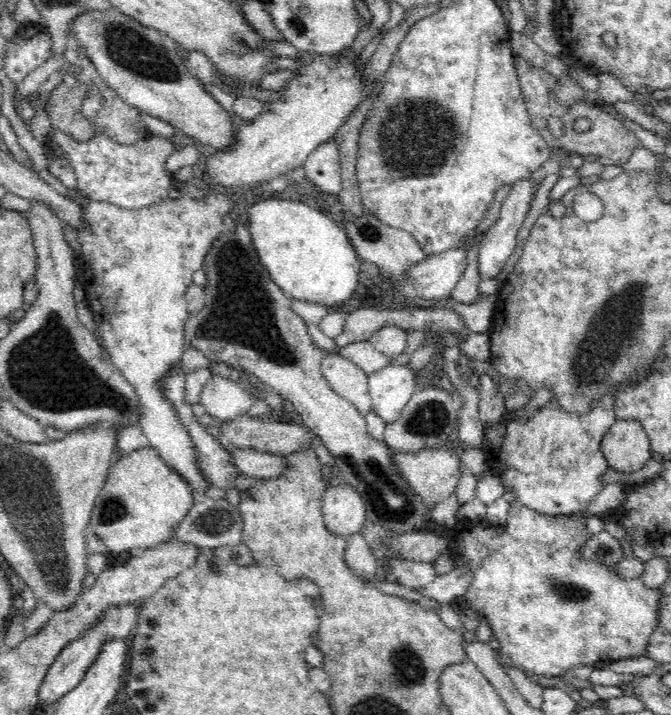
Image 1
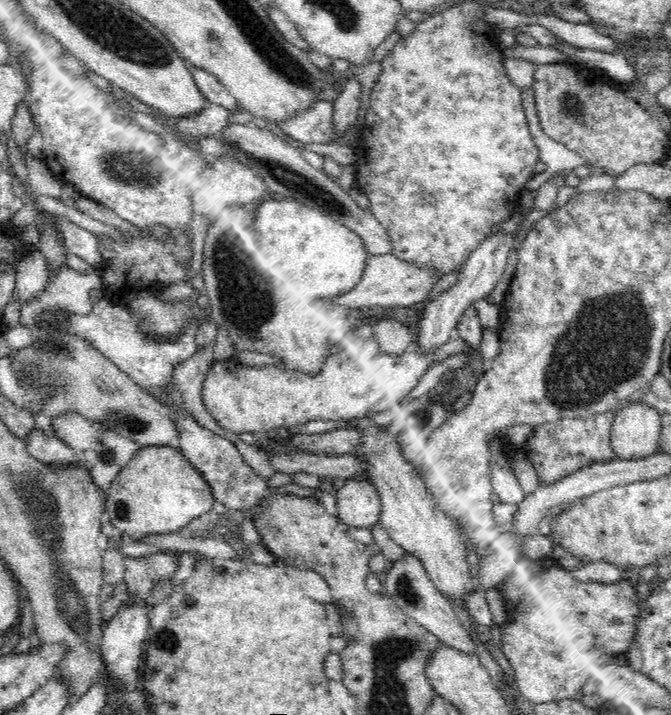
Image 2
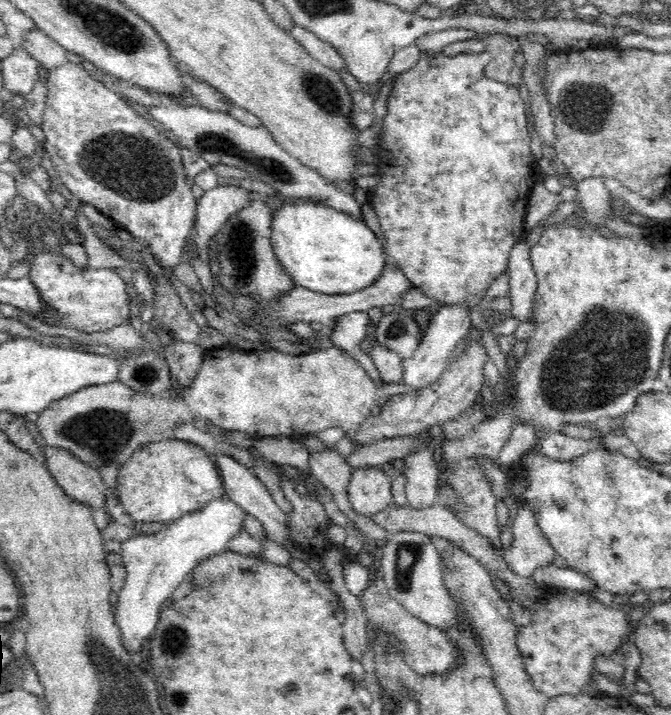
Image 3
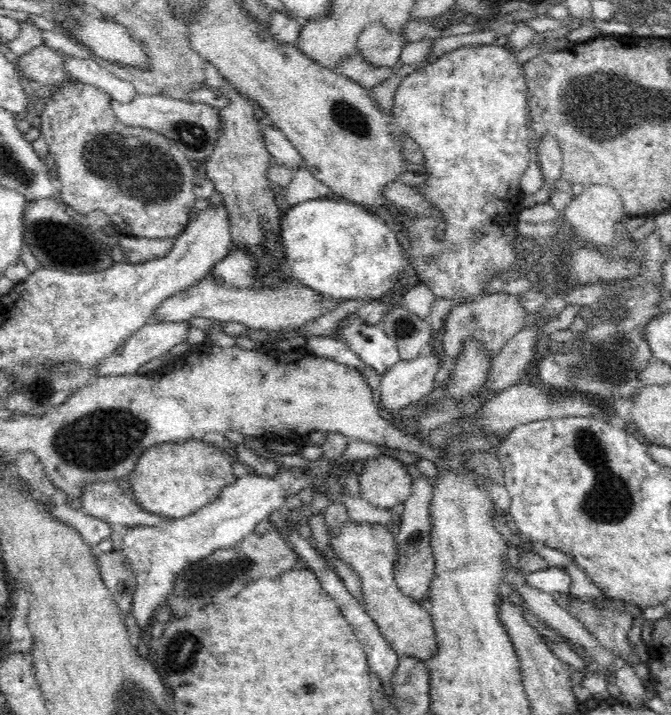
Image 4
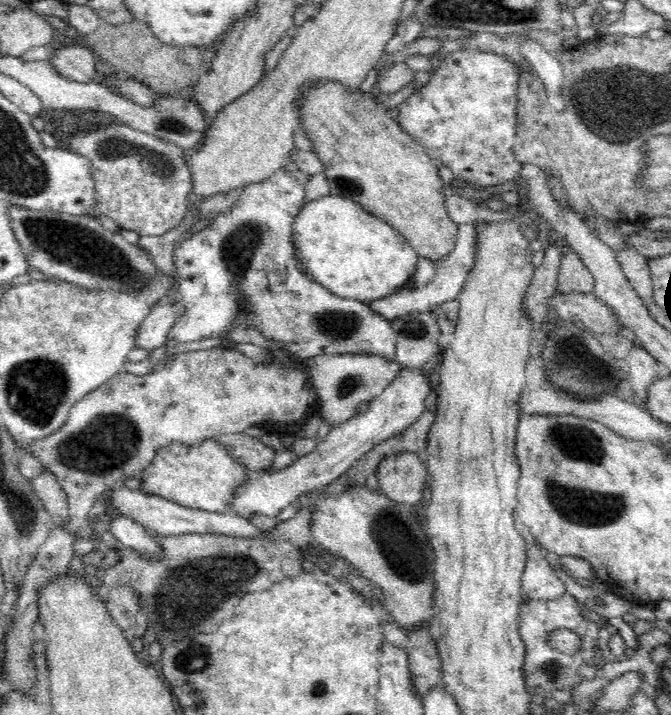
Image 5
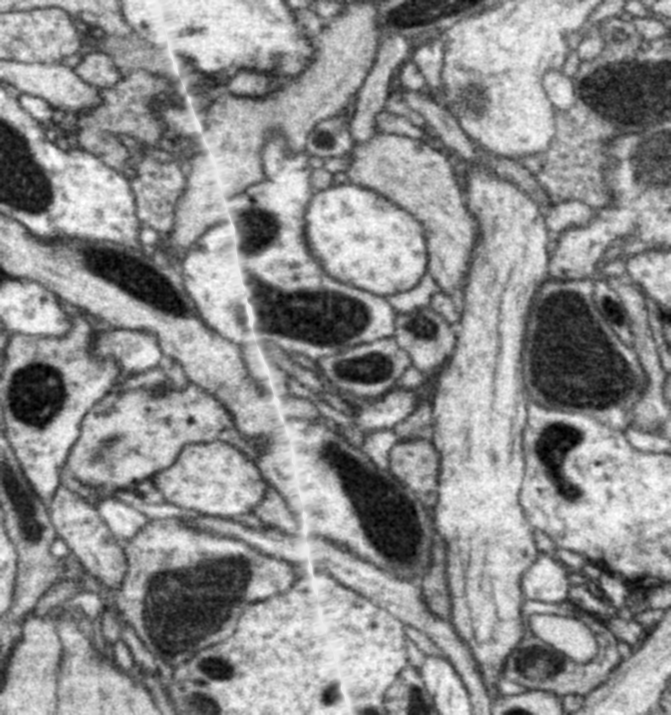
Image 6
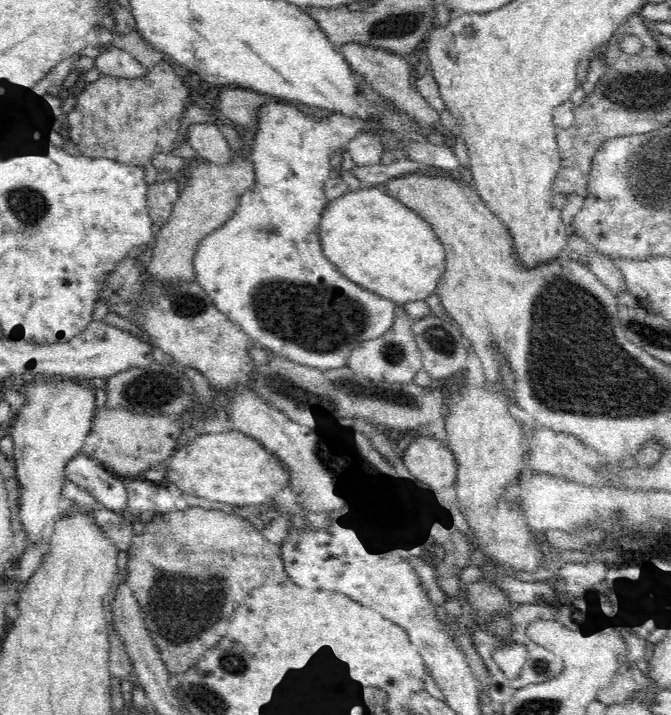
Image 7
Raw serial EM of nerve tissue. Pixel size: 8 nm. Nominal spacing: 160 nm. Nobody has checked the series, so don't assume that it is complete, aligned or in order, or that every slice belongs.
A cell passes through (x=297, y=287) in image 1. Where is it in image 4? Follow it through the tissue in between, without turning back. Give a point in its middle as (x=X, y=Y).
(x=339, y=249)

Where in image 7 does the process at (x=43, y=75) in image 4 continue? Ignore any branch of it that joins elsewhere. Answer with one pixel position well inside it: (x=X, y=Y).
(x=114, y=62)

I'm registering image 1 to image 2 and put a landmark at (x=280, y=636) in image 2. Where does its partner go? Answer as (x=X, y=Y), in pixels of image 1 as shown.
(x=277, y=632)

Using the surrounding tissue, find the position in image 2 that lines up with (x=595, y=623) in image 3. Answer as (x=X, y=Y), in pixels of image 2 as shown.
(x=591, y=619)

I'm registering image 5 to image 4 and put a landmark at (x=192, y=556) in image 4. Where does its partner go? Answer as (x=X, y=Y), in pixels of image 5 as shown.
(x=192, y=556)

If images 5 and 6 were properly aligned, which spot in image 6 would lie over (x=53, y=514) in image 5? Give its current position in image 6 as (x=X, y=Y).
(x=54, y=519)

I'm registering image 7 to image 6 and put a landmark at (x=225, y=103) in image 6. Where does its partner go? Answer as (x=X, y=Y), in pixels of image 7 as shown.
(x=227, y=108)

